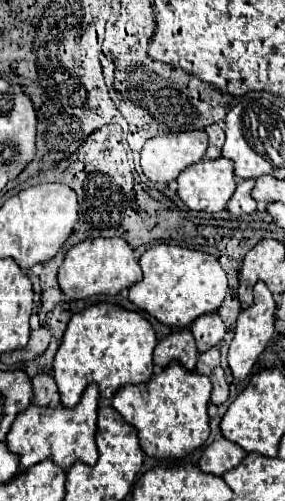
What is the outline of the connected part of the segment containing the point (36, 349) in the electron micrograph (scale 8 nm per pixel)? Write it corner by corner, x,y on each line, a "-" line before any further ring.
39,327
39,329
31,331
29,343
27,343
27,347
21,351
21,359
33,359
33,357
41,355
41,353
47,349
49,339
51,339
51,333
49,333
49,329
45,329
45,327

